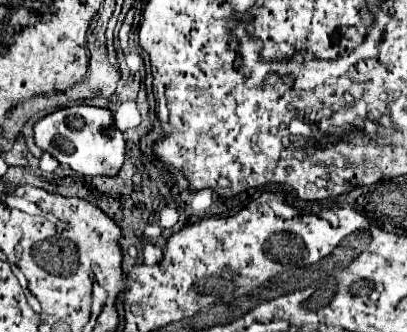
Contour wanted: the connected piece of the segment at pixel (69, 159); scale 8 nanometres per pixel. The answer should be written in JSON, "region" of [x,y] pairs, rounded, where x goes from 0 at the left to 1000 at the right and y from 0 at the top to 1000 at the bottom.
{"region":[[[160,322],[111,346],[81,377],[86,437],[130,467],[150,497],[174,503],[194,527],[287,527],[307,473],[307,419],[283,383],[268,328],[248,322]]]}

